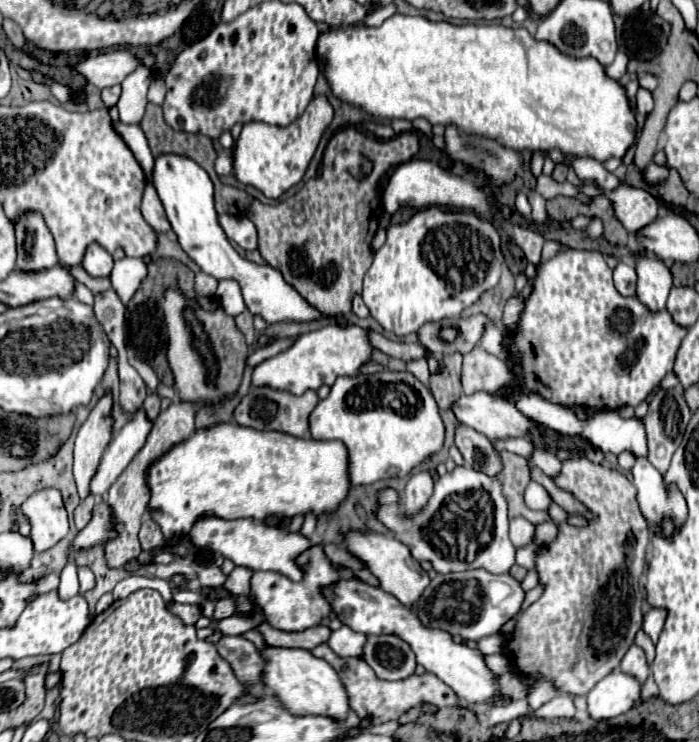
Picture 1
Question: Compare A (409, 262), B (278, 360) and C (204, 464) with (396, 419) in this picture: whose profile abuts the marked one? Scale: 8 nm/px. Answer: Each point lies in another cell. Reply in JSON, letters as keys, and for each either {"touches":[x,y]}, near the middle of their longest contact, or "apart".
{"A":"apart","B":{"touches":[344,375]},"C":{"touches":[347,454]}}

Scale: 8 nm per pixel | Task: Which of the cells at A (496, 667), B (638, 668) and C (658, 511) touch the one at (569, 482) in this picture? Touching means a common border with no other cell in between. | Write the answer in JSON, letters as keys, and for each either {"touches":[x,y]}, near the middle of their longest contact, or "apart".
{"A":{"touches":[508,660]},"B":{"touches":[623,655]},"C":{"touches":[639,509]}}

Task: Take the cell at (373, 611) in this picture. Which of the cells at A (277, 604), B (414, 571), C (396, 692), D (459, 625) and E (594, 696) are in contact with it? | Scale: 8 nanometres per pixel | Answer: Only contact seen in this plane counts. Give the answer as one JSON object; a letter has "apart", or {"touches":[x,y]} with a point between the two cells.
{"A":{"touches":[342,581]},"B":{"touches":[395,597]},"C":{"touches":[443,682]},"D":{"touches":[431,627]},"E":"apart"}

